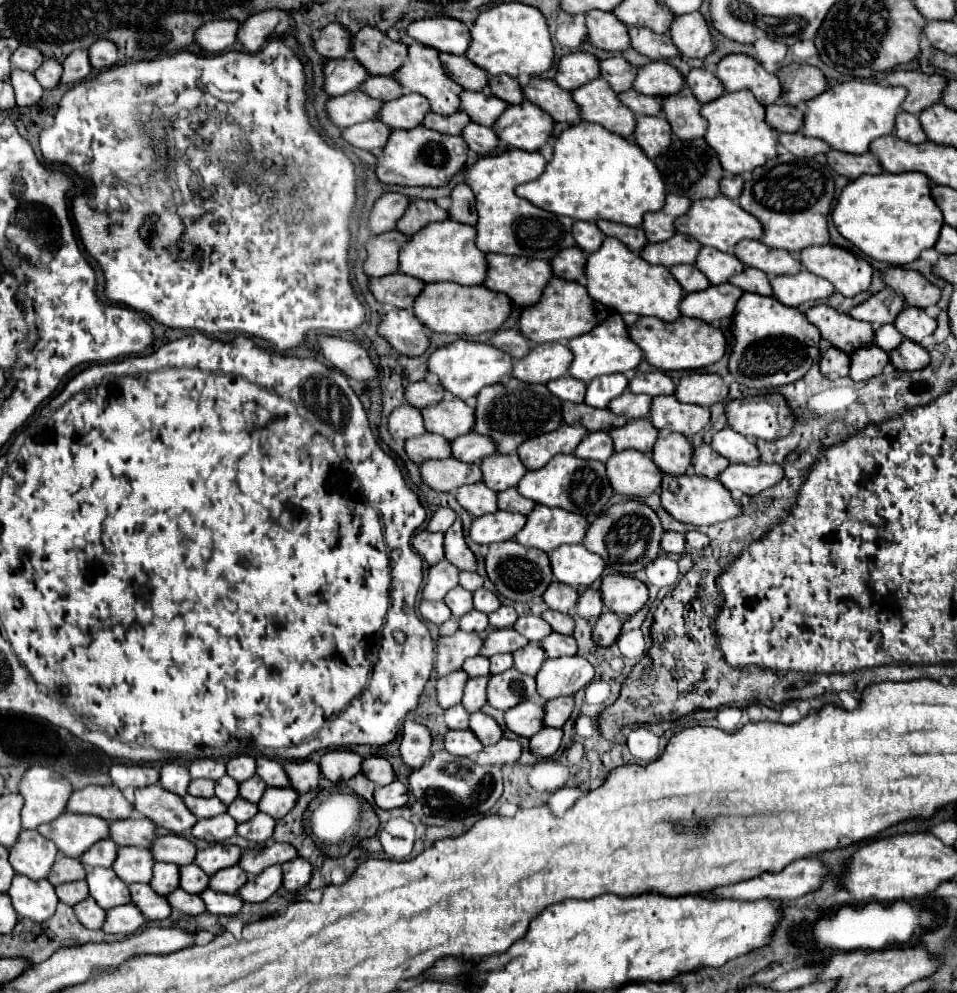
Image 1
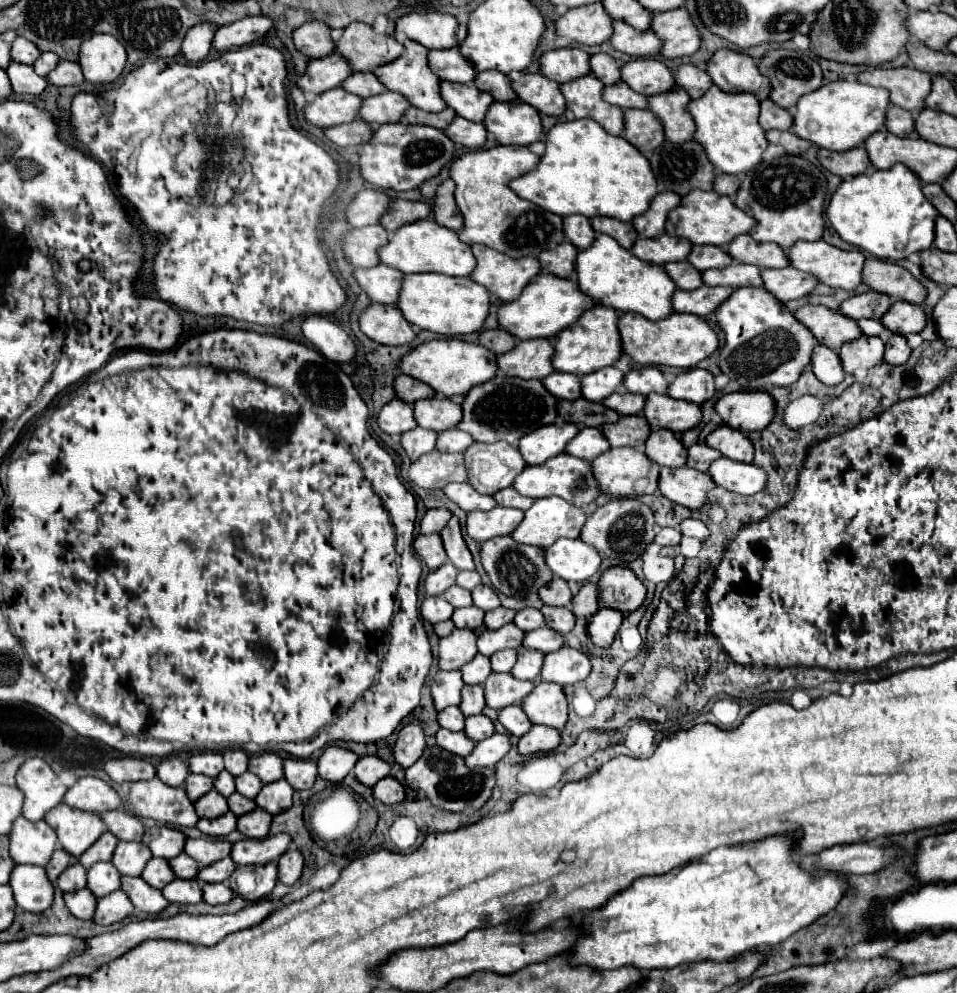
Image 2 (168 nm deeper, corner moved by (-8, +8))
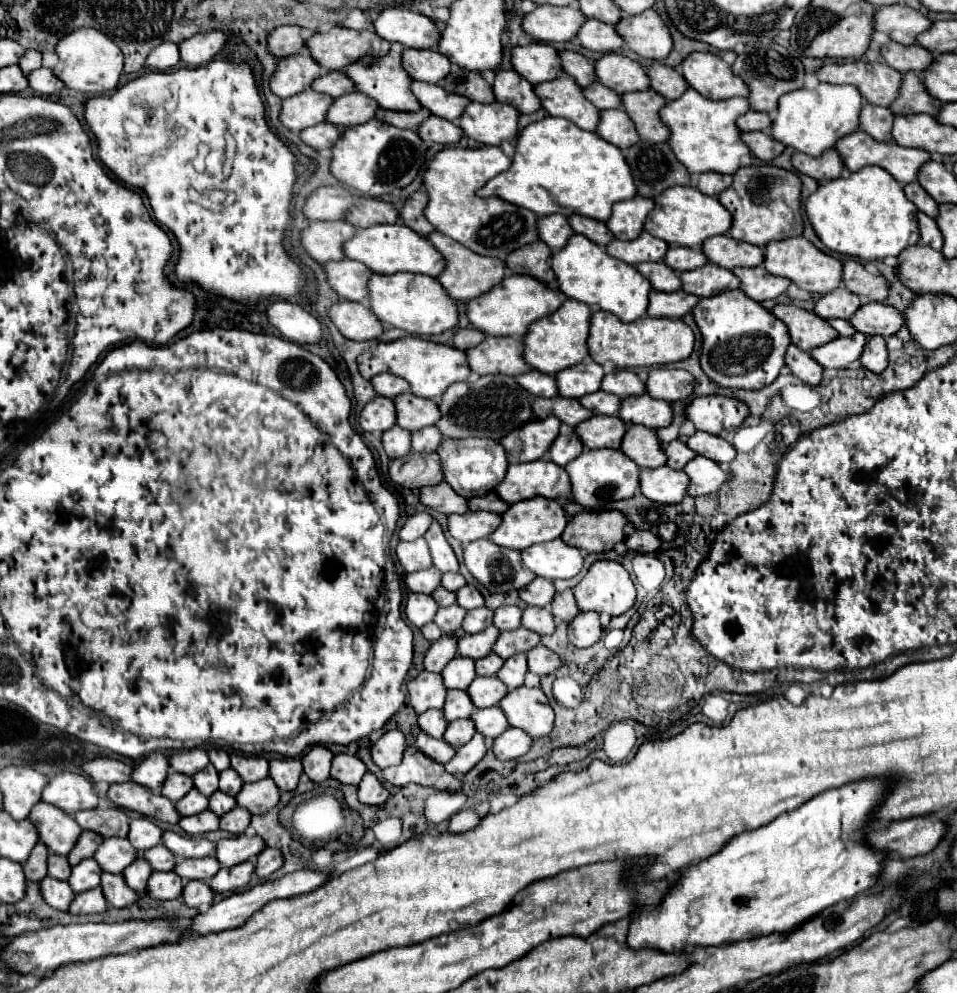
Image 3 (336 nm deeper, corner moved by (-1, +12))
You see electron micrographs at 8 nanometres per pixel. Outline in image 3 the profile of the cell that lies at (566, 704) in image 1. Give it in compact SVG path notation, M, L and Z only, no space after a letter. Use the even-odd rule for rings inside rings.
M517 688L507 692L499 708L507 716L509 726L525 730L533 740L547 736L553 728L553 708L541 688Z

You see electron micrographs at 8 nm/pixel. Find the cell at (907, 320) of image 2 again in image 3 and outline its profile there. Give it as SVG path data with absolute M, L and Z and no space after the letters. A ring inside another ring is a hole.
M867 302L863 304L851 318L851 326L867 336L879 334L883 338L893 336L901 326L903 318L901 312L897 312L893 306L887 304L877 304L877 302Z

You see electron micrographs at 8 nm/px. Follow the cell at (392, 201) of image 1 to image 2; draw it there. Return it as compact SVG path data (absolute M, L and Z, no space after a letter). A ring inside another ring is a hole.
M360 190L348 208L348 222L352 228L378 224L390 204L392 198L380 190Z

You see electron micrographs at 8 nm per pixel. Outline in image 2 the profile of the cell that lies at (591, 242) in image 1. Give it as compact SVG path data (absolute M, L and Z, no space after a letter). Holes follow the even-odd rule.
M580 214L564 218L564 232L568 234L570 242L574 246L578 246L580 250L586 250L588 246L592 246L594 238L596 238L596 232L592 230L590 218L584 218Z

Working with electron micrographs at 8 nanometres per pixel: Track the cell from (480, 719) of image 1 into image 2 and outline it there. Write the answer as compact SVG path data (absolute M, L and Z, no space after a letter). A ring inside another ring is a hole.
M476 714L476 716L468 716L466 718L464 732L468 734L468 738L480 742L480 740L486 740L488 736L492 736L496 730L494 730L494 722L488 716Z

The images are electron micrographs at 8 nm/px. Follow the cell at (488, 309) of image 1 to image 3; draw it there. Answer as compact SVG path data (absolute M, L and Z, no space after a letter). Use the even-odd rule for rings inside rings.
M373 274L367 284L369 290L369 308L371 312L383 322L393 328L401 328L415 336L433 336L441 334L457 324L457 306L441 286L437 286L437 280L423 274Z

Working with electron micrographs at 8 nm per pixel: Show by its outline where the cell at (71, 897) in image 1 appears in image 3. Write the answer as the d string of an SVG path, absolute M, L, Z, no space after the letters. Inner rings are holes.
M49 854L49 860L47 860L47 874L57 878L57 880L67 880L69 878L69 860L67 856L59 856L59 854Z

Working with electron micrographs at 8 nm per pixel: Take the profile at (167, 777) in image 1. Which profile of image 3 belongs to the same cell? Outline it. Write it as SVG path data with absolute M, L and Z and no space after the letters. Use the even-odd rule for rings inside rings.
M157 752L157 754L149 754L141 760L141 764L133 766L131 772L131 780L139 786L145 786L153 792L161 790L161 782L165 782L165 774L169 772L169 760Z

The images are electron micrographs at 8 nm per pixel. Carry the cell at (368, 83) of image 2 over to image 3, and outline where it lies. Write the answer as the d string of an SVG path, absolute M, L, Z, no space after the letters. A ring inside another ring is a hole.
M325 72L323 76L319 76L311 88L315 92L321 92L321 94L329 94L333 98L339 98L341 94L349 94L353 92L353 84L345 78L343 72Z

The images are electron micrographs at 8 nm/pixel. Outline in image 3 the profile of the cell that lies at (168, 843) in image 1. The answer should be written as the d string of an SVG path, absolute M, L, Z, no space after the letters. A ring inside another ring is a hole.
M137 818L137 820L131 820L131 830L127 838L133 844L133 848L141 854L161 842L161 830L155 822L147 818Z

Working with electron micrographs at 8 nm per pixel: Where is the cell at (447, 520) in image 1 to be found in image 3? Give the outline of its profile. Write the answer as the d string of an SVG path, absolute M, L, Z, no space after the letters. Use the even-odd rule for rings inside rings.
M421 512L421 514L415 514L411 516L405 526L399 530L399 540L403 542L413 542L417 538L421 538L425 534L425 530L431 526L433 518L427 514L427 512Z

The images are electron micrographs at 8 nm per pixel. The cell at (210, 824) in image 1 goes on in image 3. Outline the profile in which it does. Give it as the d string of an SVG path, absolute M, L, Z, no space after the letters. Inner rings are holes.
M205 810L201 814L193 814L193 816L183 816L179 820L179 826L189 834L189 836L199 836L211 830L219 828L219 816L215 816L211 810Z

